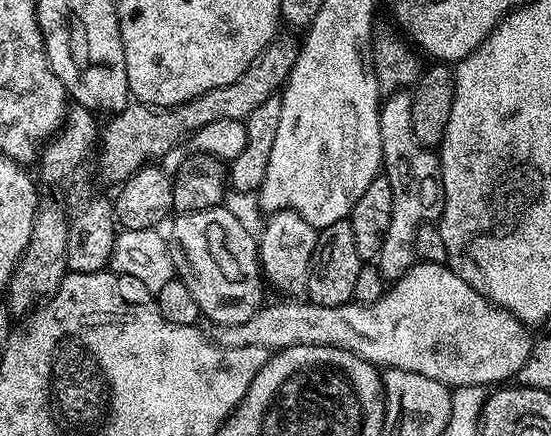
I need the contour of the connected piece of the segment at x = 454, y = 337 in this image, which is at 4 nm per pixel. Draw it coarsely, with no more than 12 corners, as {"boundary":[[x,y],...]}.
{"boundary":[[423,260],[370,305],[266,304],[216,340],[338,345],[453,389],[516,378],[530,326]]}

